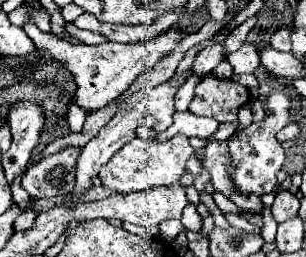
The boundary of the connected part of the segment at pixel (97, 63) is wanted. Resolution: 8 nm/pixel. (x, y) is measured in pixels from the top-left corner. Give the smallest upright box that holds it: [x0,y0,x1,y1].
[24,22,186,114]

